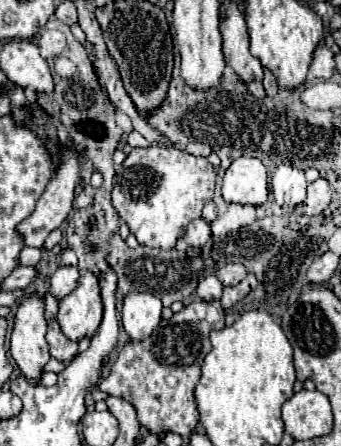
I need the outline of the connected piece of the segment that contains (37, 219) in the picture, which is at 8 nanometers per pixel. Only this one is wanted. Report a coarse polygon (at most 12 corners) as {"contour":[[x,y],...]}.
{"contour":[[62,151],[62,165],[18,235],[42,249],[66,221],[78,183],[78,155]]}

